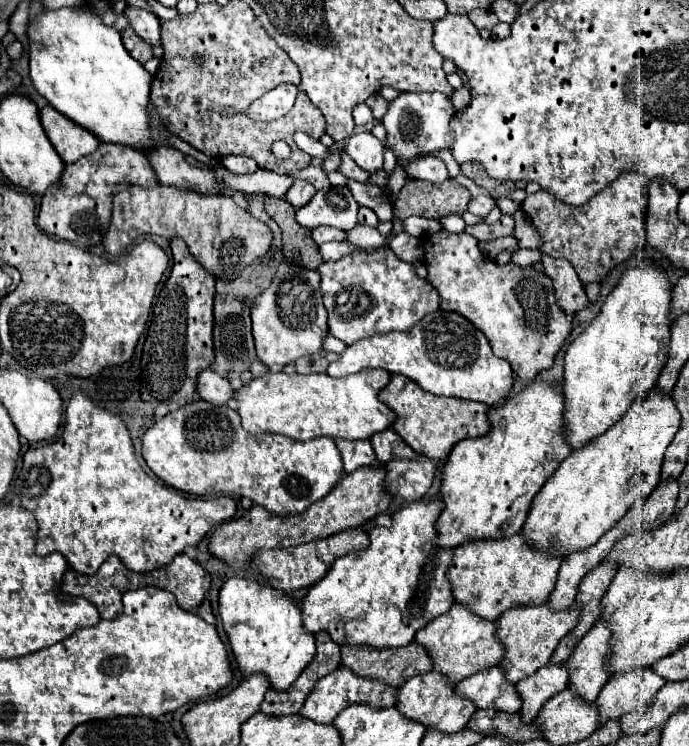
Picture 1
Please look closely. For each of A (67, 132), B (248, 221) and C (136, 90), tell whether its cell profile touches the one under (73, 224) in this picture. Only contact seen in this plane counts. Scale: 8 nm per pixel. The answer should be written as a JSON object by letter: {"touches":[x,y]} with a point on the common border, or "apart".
{"A":{"touches":[84,155]},"B":{"touches":[111,203]},"C":{"touches":[121,144]}}

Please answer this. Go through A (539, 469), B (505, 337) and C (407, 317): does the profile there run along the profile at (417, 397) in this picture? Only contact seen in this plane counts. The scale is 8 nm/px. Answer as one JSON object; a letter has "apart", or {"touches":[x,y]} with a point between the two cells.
{"A":{"touches":[472,437]},"B":"apart","C":"apart"}

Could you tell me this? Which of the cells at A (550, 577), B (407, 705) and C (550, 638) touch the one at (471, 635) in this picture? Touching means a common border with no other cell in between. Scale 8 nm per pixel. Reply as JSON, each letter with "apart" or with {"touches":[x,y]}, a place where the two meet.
{"A":{"touches":[474,612]},"B":{"touches":[444,674]},"C":{"touches":[500,640]}}

